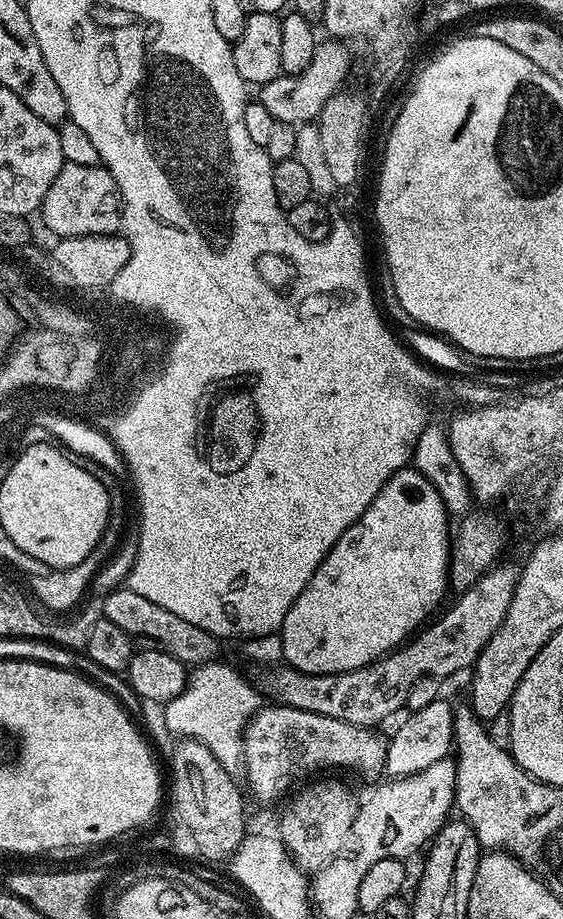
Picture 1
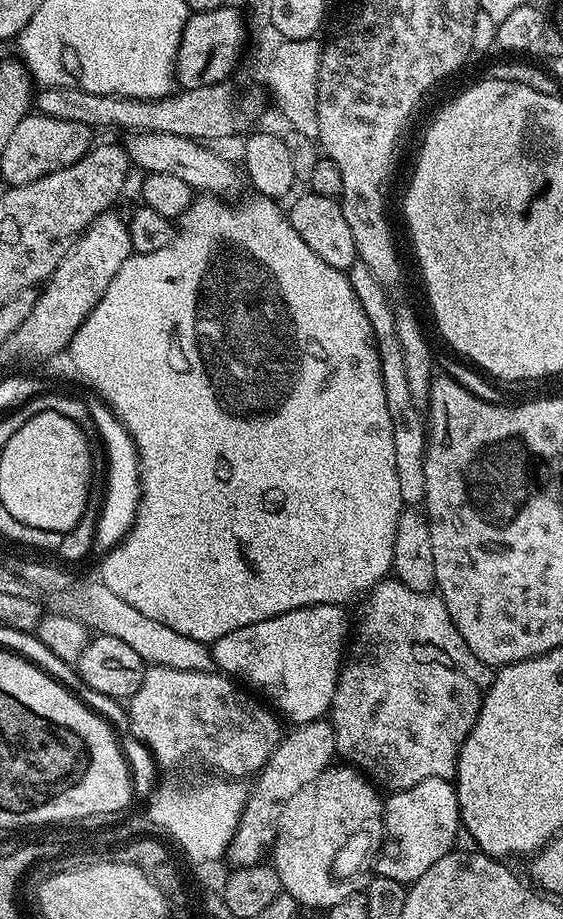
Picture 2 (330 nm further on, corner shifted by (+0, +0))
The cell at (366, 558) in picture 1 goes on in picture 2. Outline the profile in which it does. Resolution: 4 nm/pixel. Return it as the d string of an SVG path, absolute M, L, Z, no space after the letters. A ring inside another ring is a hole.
M315 604L242 626L238 630L230 630L230 634L222 634L222 638L213 640L210 645L213 665L223 675L235 678L241 685L249 689L257 688L252 690L259 693L285 721L292 720L291 723L297 725L319 720L332 707L334 690L346 656L346 645L350 640L350 616L348 620L344 611L339 604Z

